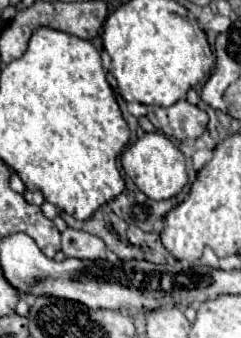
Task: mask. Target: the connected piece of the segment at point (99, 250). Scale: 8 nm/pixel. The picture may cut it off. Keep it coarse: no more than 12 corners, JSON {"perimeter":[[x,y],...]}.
{"perimeter":[[66,228],[62,252],[78,260],[104,260],[106,244],[88,232]]}

